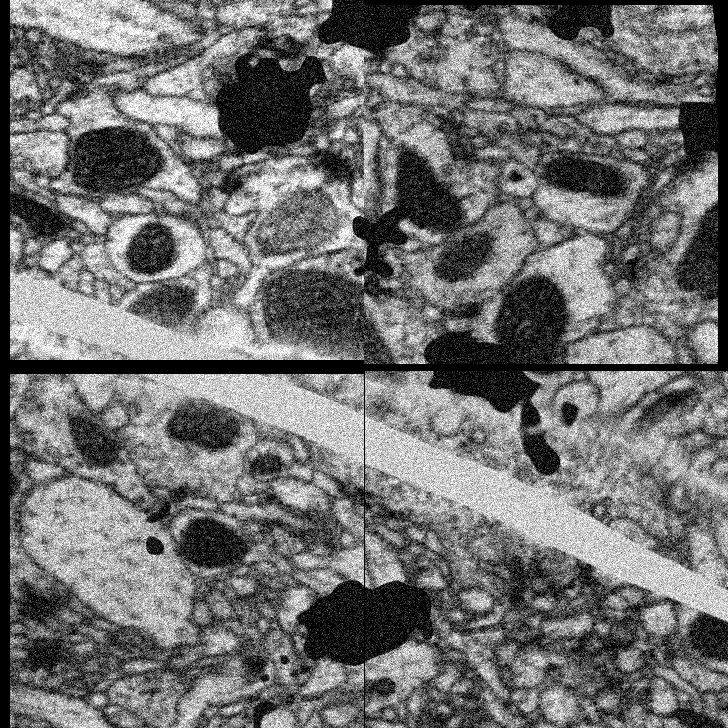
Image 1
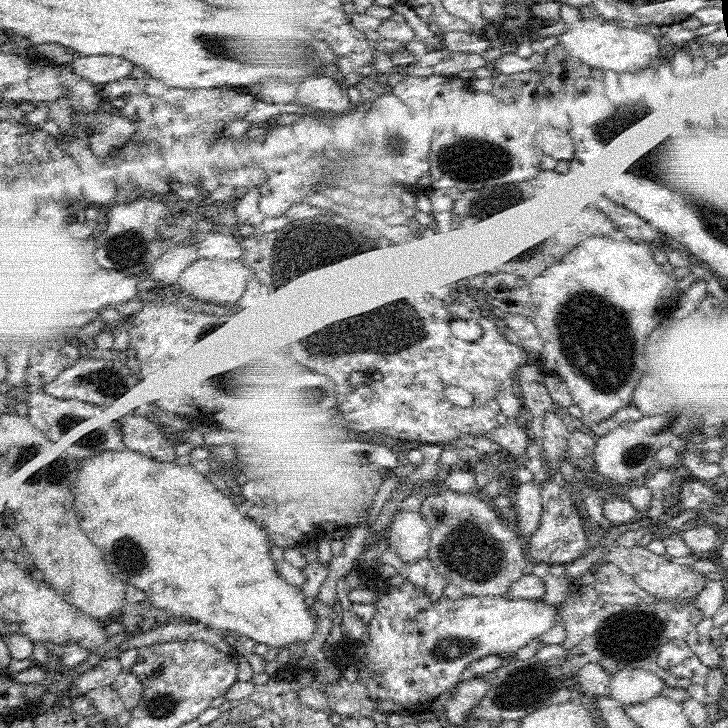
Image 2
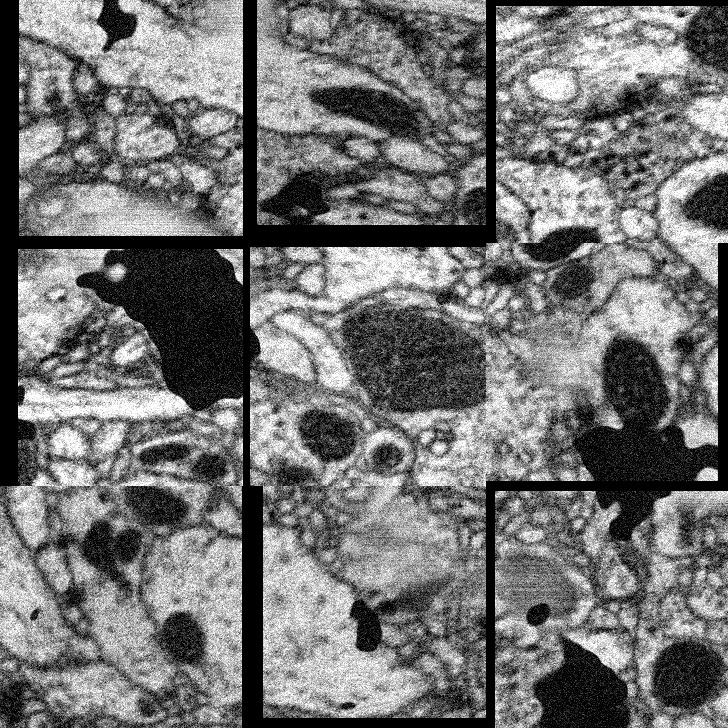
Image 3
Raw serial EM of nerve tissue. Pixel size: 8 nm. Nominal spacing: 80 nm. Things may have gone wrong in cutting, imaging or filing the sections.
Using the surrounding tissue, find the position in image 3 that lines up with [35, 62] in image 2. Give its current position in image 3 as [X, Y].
[163, 120]

